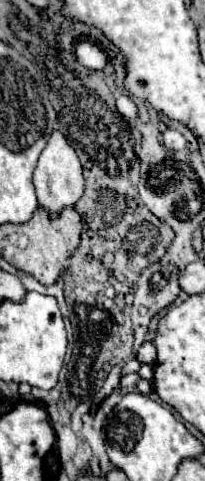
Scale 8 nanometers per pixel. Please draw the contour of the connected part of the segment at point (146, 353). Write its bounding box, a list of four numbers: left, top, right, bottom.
[137,341,157,365]

